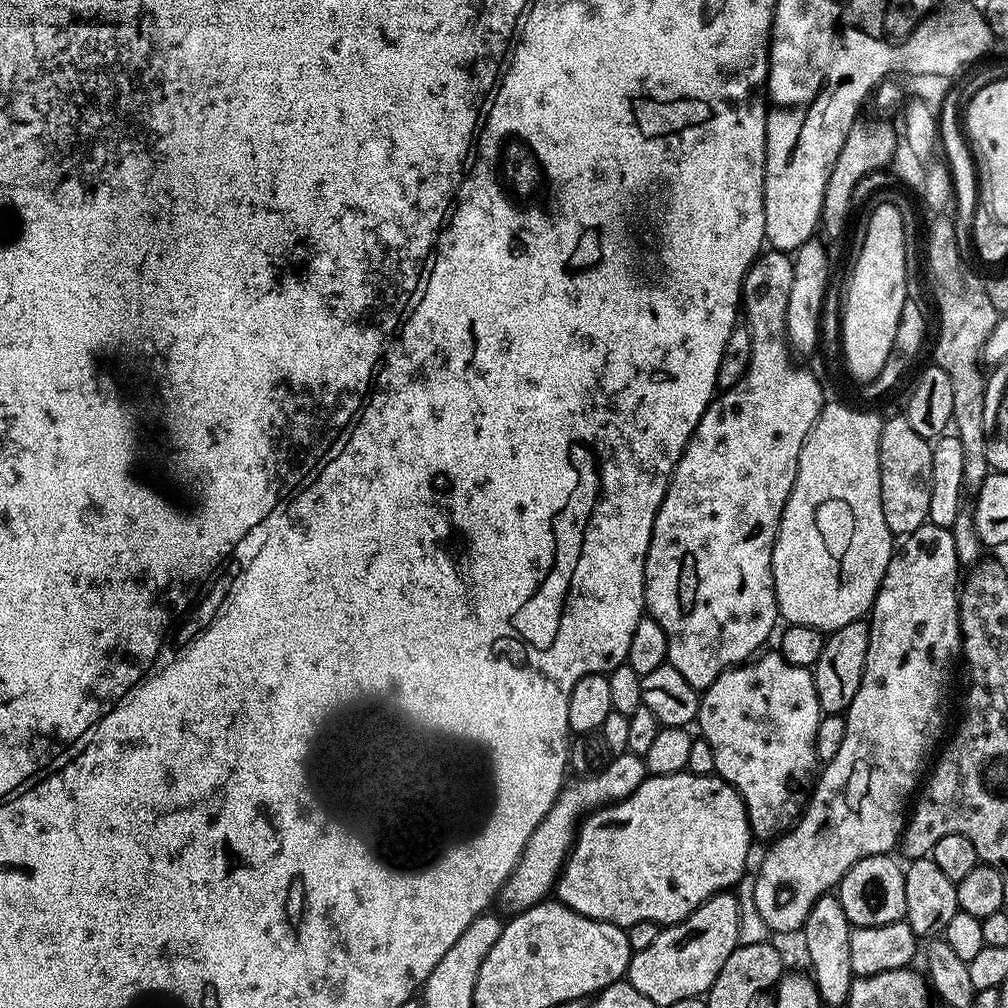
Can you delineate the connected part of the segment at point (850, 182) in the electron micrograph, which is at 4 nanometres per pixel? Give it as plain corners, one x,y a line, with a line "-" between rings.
857,119
850,130
842,150
838,154
838,162
834,162
834,170
830,170
830,178
826,182
826,194
820,211
822,232
830,239
836,240
840,231
848,224
848,215
852,212
852,195
856,192
856,184
860,184
871,172
879,168
887,169
892,162
892,155
898,139
898,132
884,120

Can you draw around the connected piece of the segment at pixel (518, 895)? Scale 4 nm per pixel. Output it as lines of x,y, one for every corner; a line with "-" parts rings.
626,751
621,756
613,756
608,768
593,776
576,778
565,783
561,788
554,806
542,818
542,822
530,834
514,870
508,876
508,881
500,887
498,904
508,911
508,914
525,912
530,906
539,904
555,889
560,872
564,868
564,862
568,859
568,853
576,838
576,833
585,816
610,804
616,804
625,800
642,782
647,780
650,773
644,764
642,756

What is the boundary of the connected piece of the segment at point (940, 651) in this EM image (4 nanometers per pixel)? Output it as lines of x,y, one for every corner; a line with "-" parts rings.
926,523
918,526
901,544
904,545
901,548
899,545
886,566
880,591
870,609
866,666
858,694
854,694
854,702
850,702
844,716
846,732
842,746
838,754
823,765
824,773
822,768
804,813
793,828
771,841
769,848
772,849
754,873
754,905
773,933
799,933
811,907
820,896
829,895
839,885
854,862
891,853
899,845
904,835
906,809
917,795
925,771
924,751
937,747
936,739
944,728
944,687
948,684
952,663
955,660
957,663
962,652
958,591
962,565
956,556
951,528

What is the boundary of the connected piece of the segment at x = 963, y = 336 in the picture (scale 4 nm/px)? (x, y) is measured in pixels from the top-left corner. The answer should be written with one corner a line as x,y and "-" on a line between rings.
979,287
963,290
948,290
940,300
940,337
936,340
935,367
946,370
950,378
950,386
954,386
954,410
952,411
951,427
956,437
962,442
963,457
965,458
965,476
963,491
968,494
979,492
982,482
990,471
986,458
986,372
982,367
982,357
986,340
994,330
998,313
990,304
987,294

